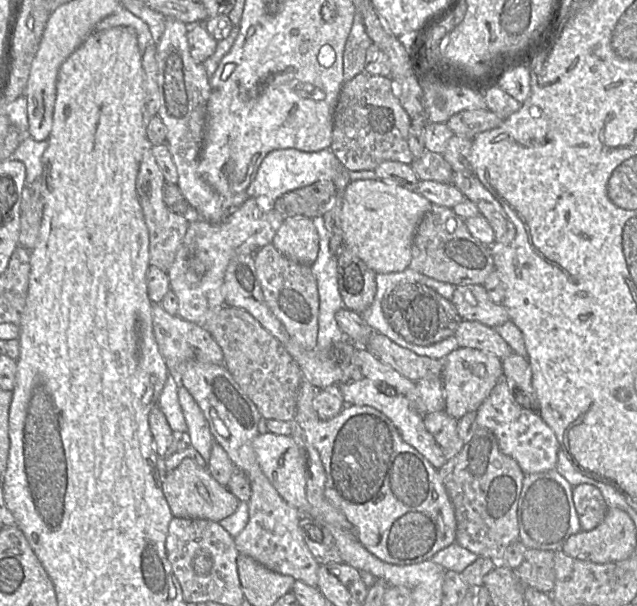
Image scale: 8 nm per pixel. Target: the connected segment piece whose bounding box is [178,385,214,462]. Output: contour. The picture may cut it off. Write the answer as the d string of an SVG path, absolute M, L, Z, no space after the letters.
M179 385L178 399L187 424L191 446L207 462L211 453L214 439L209 431L208 423L200 407L185 387Z

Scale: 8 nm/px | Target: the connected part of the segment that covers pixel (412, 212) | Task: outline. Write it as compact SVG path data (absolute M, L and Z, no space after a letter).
M353 180L341 194L344 243L376 274L406 270L416 229L432 203L403 186L376 180Z

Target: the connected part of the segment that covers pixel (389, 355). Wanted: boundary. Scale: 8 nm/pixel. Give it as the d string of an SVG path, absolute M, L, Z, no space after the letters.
M374 332L361 347L410 380L418 381L429 373L442 374L443 360L417 355L380 333Z

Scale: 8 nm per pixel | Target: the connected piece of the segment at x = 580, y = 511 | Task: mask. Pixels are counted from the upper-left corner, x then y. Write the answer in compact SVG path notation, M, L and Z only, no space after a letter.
M588 484L575 486L572 496L582 530L590 531L604 520L609 509L597 487Z

